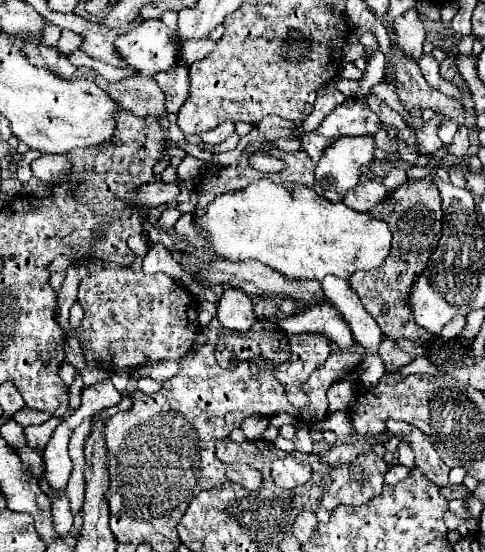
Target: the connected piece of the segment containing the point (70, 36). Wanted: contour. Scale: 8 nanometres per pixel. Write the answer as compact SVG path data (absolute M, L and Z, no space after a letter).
M62 31L62 37L58 41L58 49L62 53L70 53L74 49L80 49L80 45L82 45L82 35L78 35L74 31Z

